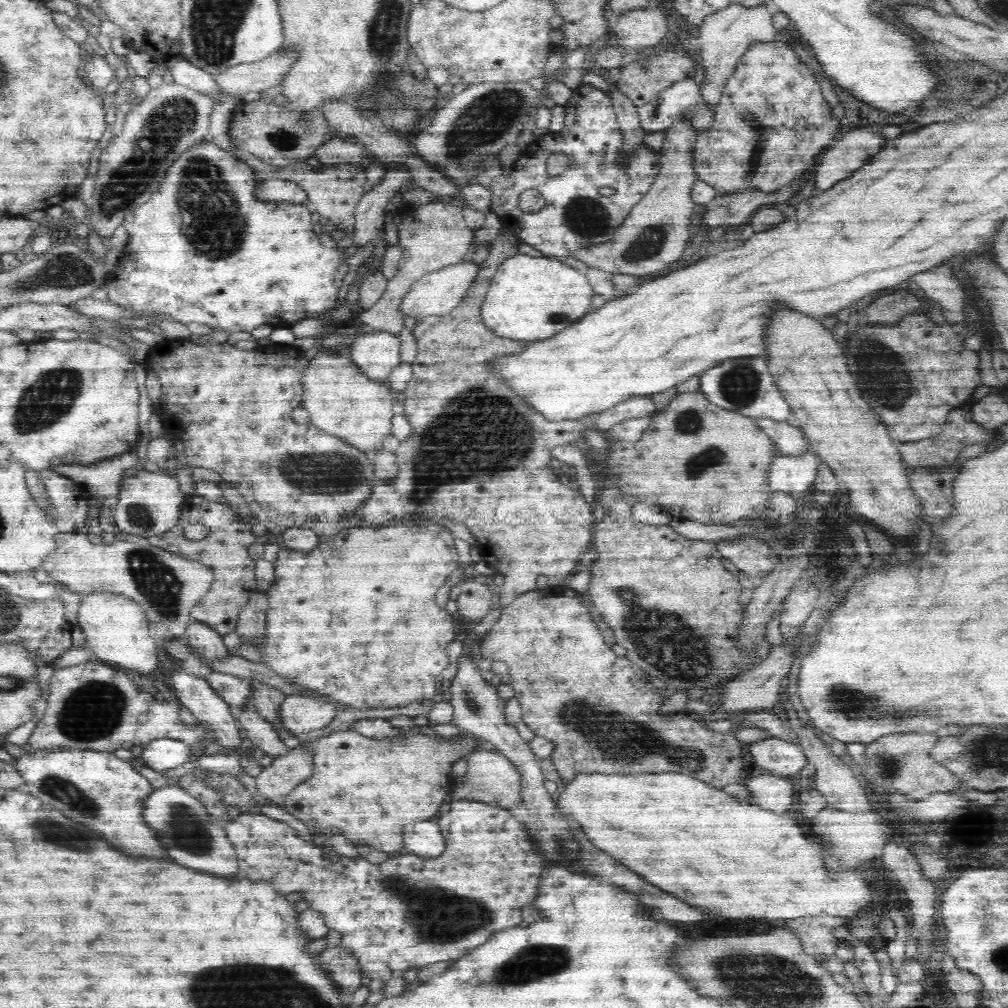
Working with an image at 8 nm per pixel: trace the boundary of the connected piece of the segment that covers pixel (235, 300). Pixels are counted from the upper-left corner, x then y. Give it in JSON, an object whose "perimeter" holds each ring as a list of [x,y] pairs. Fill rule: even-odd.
{"perimeter":[[[207,137],[206,142],[192,144],[186,152],[174,160],[174,164],[168,168],[164,182],[160,184],[158,192],[150,196],[148,202],[132,208],[124,214],[121,224],[128,233],[128,242],[123,249],[118,265],[105,279],[102,288],[108,293],[110,301],[131,306],[138,310],[146,310],[156,313],[167,313],[175,321],[183,323],[199,323],[209,325],[216,331],[252,331],[261,325],[269,325],[273,329],[288,328],[291,323],[302,320],[302,318],[322,317],[322,314],[339,306],[339,290],[348,274],[348,259],[354,249],[346,248],[345,252],[338,244],[338,238],[331,236],[312,224],[312,207],[308,202],[292,202],[291,200],[264,200],[259,196],[259,188],[262,187],[263,179],[259,178],[258,172],[251,164],[236,157],[235,153],[222,148],[214,140]]]}

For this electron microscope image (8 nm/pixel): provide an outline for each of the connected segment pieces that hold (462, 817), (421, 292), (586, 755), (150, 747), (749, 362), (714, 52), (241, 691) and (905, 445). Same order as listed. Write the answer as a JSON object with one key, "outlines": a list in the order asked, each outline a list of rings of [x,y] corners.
{"outlines":[[[[455,800],[450,802],[450,811],[446,812],[444,816],[437,816],[438,829],[440,829],[440,835],[444,837],[446,842],[446,848],[444,852],[440,852],[438,856],[418,856],[414,852],[407,852],[405,850],[392,853],[388,860],[384,862],[369,862],[366,858],[360,854],[350,858],[343,854],[332,862],[330,856],[326,854],[324,847],[318,846],[314,841],[302,840],[297,831],[289,826],[282,820],[276,820],[270,818],[267,815],[252,813],[240,813],[237,818],[232,819],[229,824],[224,828],[228,840],[234,847],[237,862],[240,866],[240,876],[238,878],[248,879],[252,883],[266,883],[272,887],[272,890],[280,893],[284,896],[288,894],[300,894],[306,904],[308,904],[308,910],[316,912],[320,915],[320,921],[324,923],[324,927],[334,932],[340,932],[340,950],[344,950],[345,954],[352,955],[354,963],[356,963],[356,974],[360,975],[360,978],[370,978],[370,980],[383,980],[385,983],[388,980],[394,980],[394,978],[402,978],[405,970],[410,968],[422,968],[422,966],[428,966],[434,962],[450,962],[458,960],[462,954],[484,944],[494,933],[503,931],[510,927],[516,927],[522,922],[522,906],[534,903],[539,893],[538,888],[542,883],[540,876],[545,875],[542,872],[542,868],[546,867],[546,864],[542,864],[544,860],[538,856],[533,850],[533,846],[528,840],[526,830],[523,828],[523,824],[519,823],[516,818],[510,814],[508,809],[501,808],[501,803],[492,805],[491,803],[484,803],[476,800]]],[[[468,256],[462,261],[422,276],[408,290],[407,296],[401,303],[401,312],[404,315],[411,315],[416,319],[426,316],[426,314],[436,316],[448,314],[453,308],[456,308],[457,304],[460,304],[461,299],[465,296],[470,286],[474,283],[476,276],[479,276],[482,270],[483,264],[473,262]]],[[[539,585],[536,589],[532,589],[528,592],[522,592],[514,598],[514,600],[507,604],[501,614],[498,620],[494,622],[494,625],[486,632],[486,636],[484,636],[483,639],[480,640],[479,644],[479,650],[481,658],[486,658],[486,660],[493,660],[494,662],[504,662],[506,666],[508,667],[508,676],[510,676],[510,682],[508,682],[508,686],[514,690],[514,700],[518,702],[521,706],[521,721],[530,728],[537,736],[546,738],[548,740],[554,741],[556,743],[556,750],[554,750],[554,753],[549,757],[549,759],[554,763],[556,766],[556,769],[558,770],[559,776],[561,777],[561,781],[568,780],[568,778],[572,778],[572,776],[576,775],[577,773],[594,773],[594,772],[600,772],[600,773],[646,773],[646,772],[674,772],[679,773],[682,775],[690,776],[691,778],[701,780],[702,782],[710,785],[711,787],[720,789],[721,787],[729,784],[729,783],[738,783],[743,782],[745,778],[748,778],[749,774],[752,772],[749,770],[749,768],[745,768],[743,766],[743,759],[741,758],[744,755],[744,752],[741,750],[742,743],[739,742],[735,734],[732,732],[729,732],[727,734],[720,734],[718,732],[711,731],[706,724],[702,724],[702,722],[694,719],[694,717],[686,715],[685,713],[678,714],[673,716],[671,719],[662,719],[660,715],[658,715],[658,704],[662,702],[662,695],[659,695],[658,693],[654,693],[650,688],[648,688],[648,685],[644,683],[644,680],[640,679],[640,677],[630,668],[631,662],[628,662],[626,658],[622,658],[622,656],[616,656],[614,652],[612,652],[612,648],[608,648],[606,646],[606,642],[602,640],[602,636],[600,636],[600,632],[598,632],[598,628],[596,628],[596,624],[592,622],[592,616],[588,614],[588,606],[584,606],[584,603],[581,599],[581,594],[578,591],[575,591],[574,589],[570,589],[568,586],[564,585]]],[[[160,738],[144,747],[141,758],[145,767],[164,773],[189,762],[192,747],[182,740]]],[[[738,357],[726,359],[706,369],[699,375],[700,391],[712,403],[722,406],[747,417],[766,416],[772,420],[787,421],[792,414],[788,404],[784,404],[782,396],[774,388],[774,380],[764,366],[762,357]]],[[[730,2],[724,8],[704,16],[700,20],[699,38],[697,47],[701,49],[700,62],[704,66],[705,81],[701,87],[701,94],[711,104],[718,104],[722,96],[727,78],[735,72],[735,67],[740,64],[744,53],[754,44],[774,41],[779,35],[772,23],[772,14],[763,2],[746,6],[739,2]]],[[[210,669],[208,676],[202,679],[208,683],[208,686],[218,697],[229,705],[242,706],[246,696],[250,693],[250,688],[244,681],[240,681],[239,677],[228,673]]],[[[952,408],[946,418],[946,422],[938,434],[934,437],[922,438],[920,440],[908,440],[908,442],[896,442],[896,448],[900,457],[907,466],[932,466],[932,464],[944,465],[950,460],[954,460],[954,456],[958,454],[958,450],[962,448],[962,444],[968,442],[978,442],[985,444],[993,440],[991,431],[986,431],[976,422],[967,422],[964,419],[964,410],[962,408]]]]}

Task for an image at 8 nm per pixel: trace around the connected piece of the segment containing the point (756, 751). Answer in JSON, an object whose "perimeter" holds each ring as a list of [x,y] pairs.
{"perimeter":[[[772,736],[751,744],[749,754],[755,761],[755,770],[768,770],[786,777],[801,773],[810,765],[808,757],[799,745],[790,744],[780,736]]]}

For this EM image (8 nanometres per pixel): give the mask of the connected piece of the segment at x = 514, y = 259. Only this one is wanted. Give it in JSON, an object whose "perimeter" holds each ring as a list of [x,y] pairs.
{"perimeter":[[[504,256],[481,304],[481,322],[496,336],[536,340],[536,336],[552,336],[560,324],[570,324],[588,312],[595,294],[583,272],[554,257]]]}

